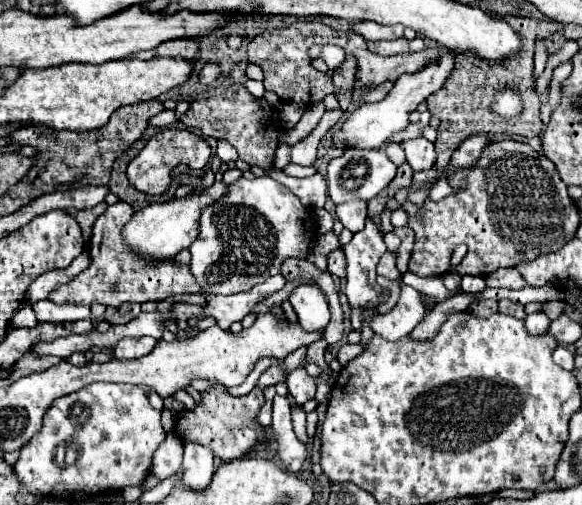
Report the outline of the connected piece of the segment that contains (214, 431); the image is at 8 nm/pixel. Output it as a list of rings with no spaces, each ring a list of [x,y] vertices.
[[[210,381],[210,389],[200,393],[200,403],[196,403],[194,409],[190,411],[182,409],[176,415],[174,433],[182,439],[182,443],[192,441],[210,447],[214,451],[214,457],[220,459],[222,463],[242,459],[266,439],[266,429],[256,421],[262,405],[264,405],[264,395],[260,387],[254,387],[248,395],[242,397],[230,397],[230,393],[222,383]]]

